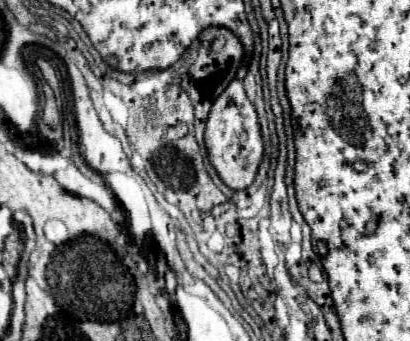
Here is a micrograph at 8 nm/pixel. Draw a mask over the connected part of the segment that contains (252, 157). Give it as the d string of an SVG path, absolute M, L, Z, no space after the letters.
M235 78L225 88L225 92L213 102L213 108L207 118L207 128L205 128L205 146L207 146L207 154L209 154L211 164L215 166L221 180L229 188L243 190L255 180L255 174L257 174L259 164L263 160L265 144L263 144L261 126L259 126L255 106L245 96L241 78Z

